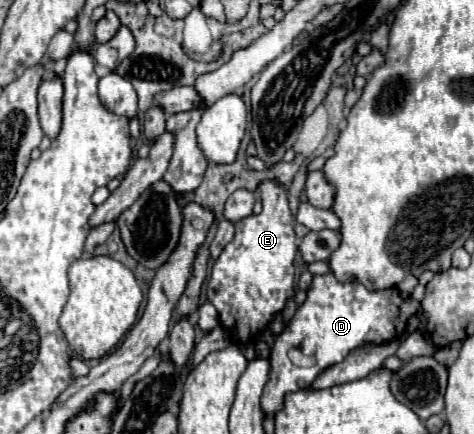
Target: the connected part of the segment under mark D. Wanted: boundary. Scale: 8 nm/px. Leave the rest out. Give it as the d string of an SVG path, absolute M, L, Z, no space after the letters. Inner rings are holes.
M332 273L316 275L306 293L306 301L298 307L294 319L286 325L282 335L274 341L270 351L270 379L264 385L260 407L264 415L274 415L284 405L284 395L290 391L306 389L320 375L320 371L344 361L344 357L364 343L384 343L404 335L406 321L418 311L418 303L402 299L398 289L368 291L356 281L340 283ZM300 347L306 355L316 355L314 367L296 367L288 359L288 349Z

